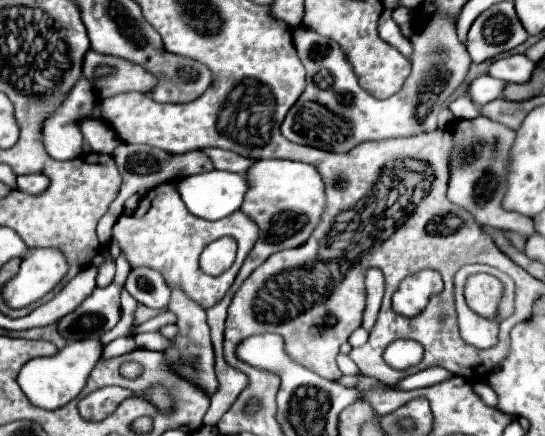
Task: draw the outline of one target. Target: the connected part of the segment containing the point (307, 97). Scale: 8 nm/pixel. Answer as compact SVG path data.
M435 16L429 26L417 32L411 40L415 52L411 56L413 68L409 78L395 96L377 100L359 86L351 66L345 56L341 56L341 50L333 44L333 40L323 38L313 30L297 30L293 44L301 64L307 70L307 88L287 112L281 124L283 136L295 144L329 152L349 152L361 142L409 138L435 130L437 112L451 92L465 80L471 58L465 44L461 44L455 34L453 22L441 16Z

